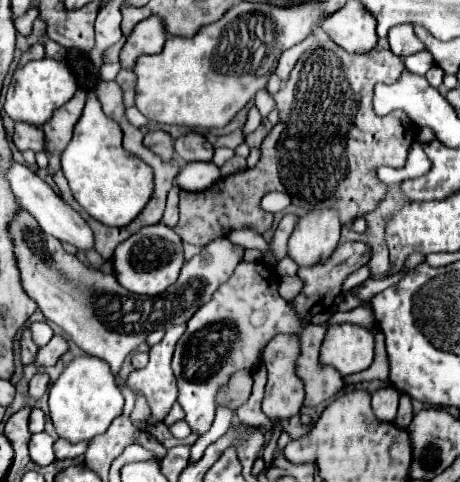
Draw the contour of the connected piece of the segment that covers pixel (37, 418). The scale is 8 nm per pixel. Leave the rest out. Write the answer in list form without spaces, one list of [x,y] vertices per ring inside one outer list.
[[[34,408],[32,414],[30,414],[30,432],[34,434],[34,432],[40,432],[40,430],[44,430],[44,412]]]

